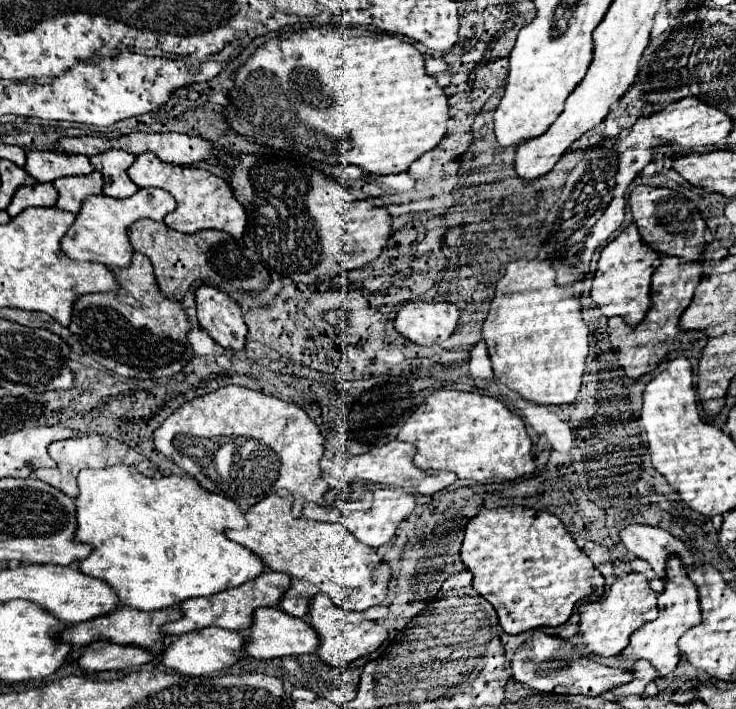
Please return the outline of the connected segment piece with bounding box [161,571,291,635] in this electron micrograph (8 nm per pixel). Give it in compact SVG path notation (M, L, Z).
M265 571L265 573L257 575L253 581L247 581L235 589L225 589L211 597L187 599L181 603L181 619L177 619L173 623L165 623L161 629L165 635L181 635L181 633L189 633L189 631L211 627L211 625L229 629L229 631L243 631L243 629L251 627L253 611L257 607L275 607L279 603L281 595L289 589L289 583L291 583L291 579L285 573Z

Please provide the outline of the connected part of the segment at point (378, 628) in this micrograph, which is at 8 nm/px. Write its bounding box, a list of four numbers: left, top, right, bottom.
[309,593,387,667]

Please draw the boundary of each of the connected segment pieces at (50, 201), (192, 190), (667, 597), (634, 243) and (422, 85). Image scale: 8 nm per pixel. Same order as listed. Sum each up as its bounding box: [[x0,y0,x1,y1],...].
[[7,183,57,217],[129,151,247,239],[623,555,701,675],[591,223,657,325],[223,27,449,175]]

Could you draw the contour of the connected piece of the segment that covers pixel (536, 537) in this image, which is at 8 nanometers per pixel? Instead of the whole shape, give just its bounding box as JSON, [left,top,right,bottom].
[461,507,605,635]

